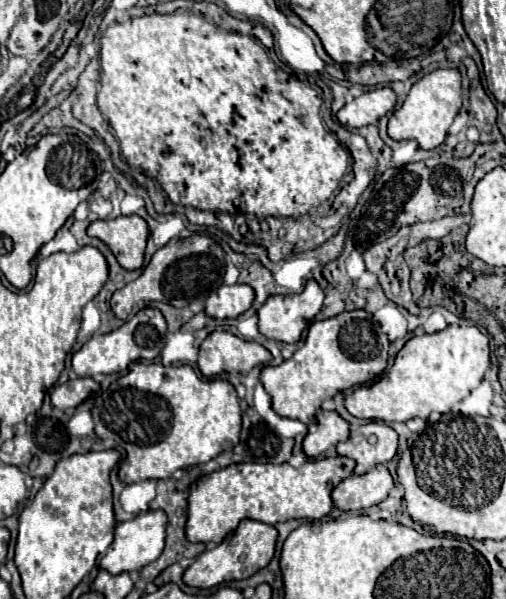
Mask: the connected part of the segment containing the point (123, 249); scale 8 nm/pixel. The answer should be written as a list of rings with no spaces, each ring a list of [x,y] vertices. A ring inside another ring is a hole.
[[[132,214],[112,220],[94,220],[88,226],[88,234],[108,244],[122,268],[136,270],[144,264],[144,250],[148,240],[148,224],[144,218]]]

